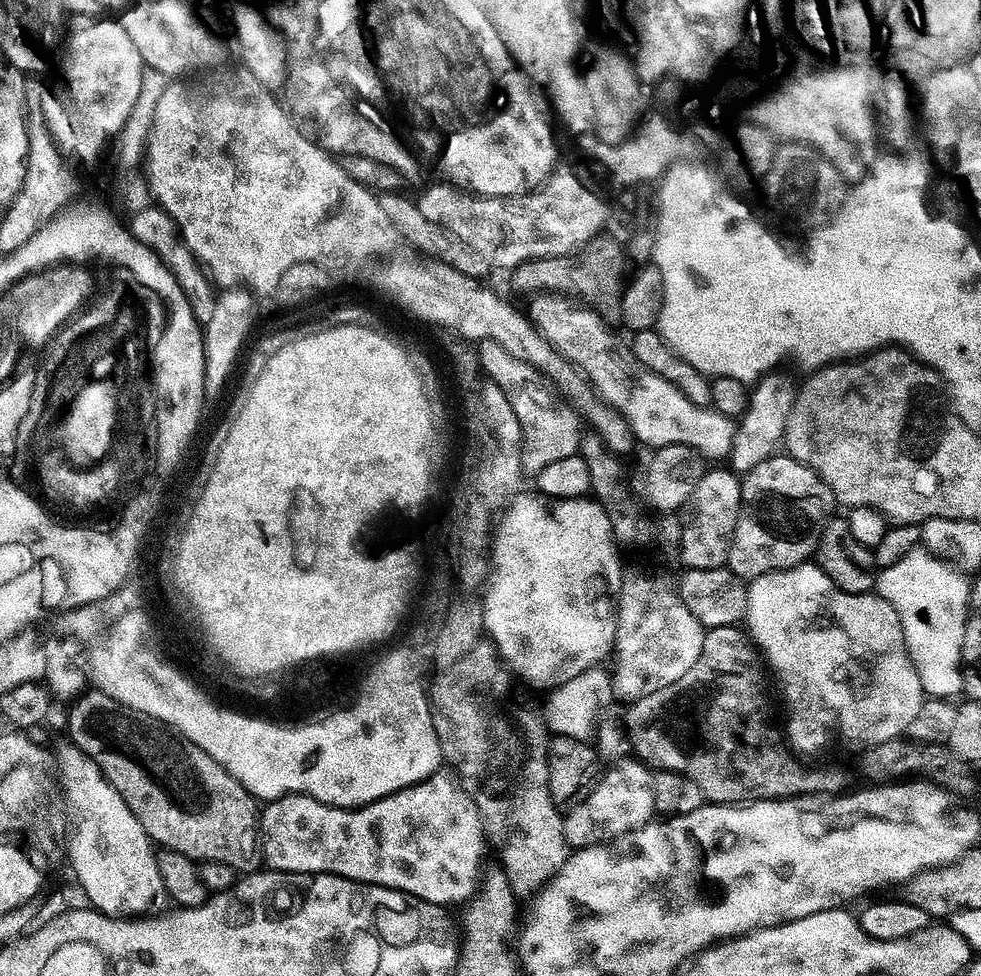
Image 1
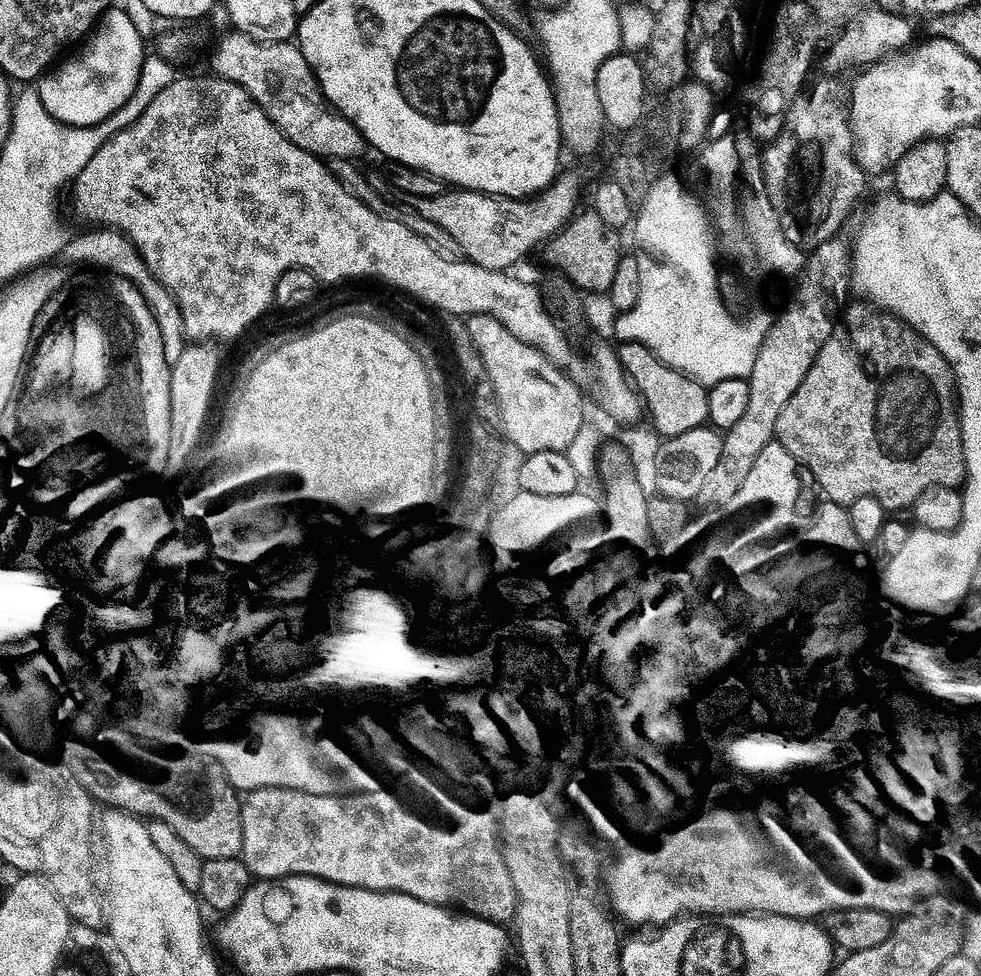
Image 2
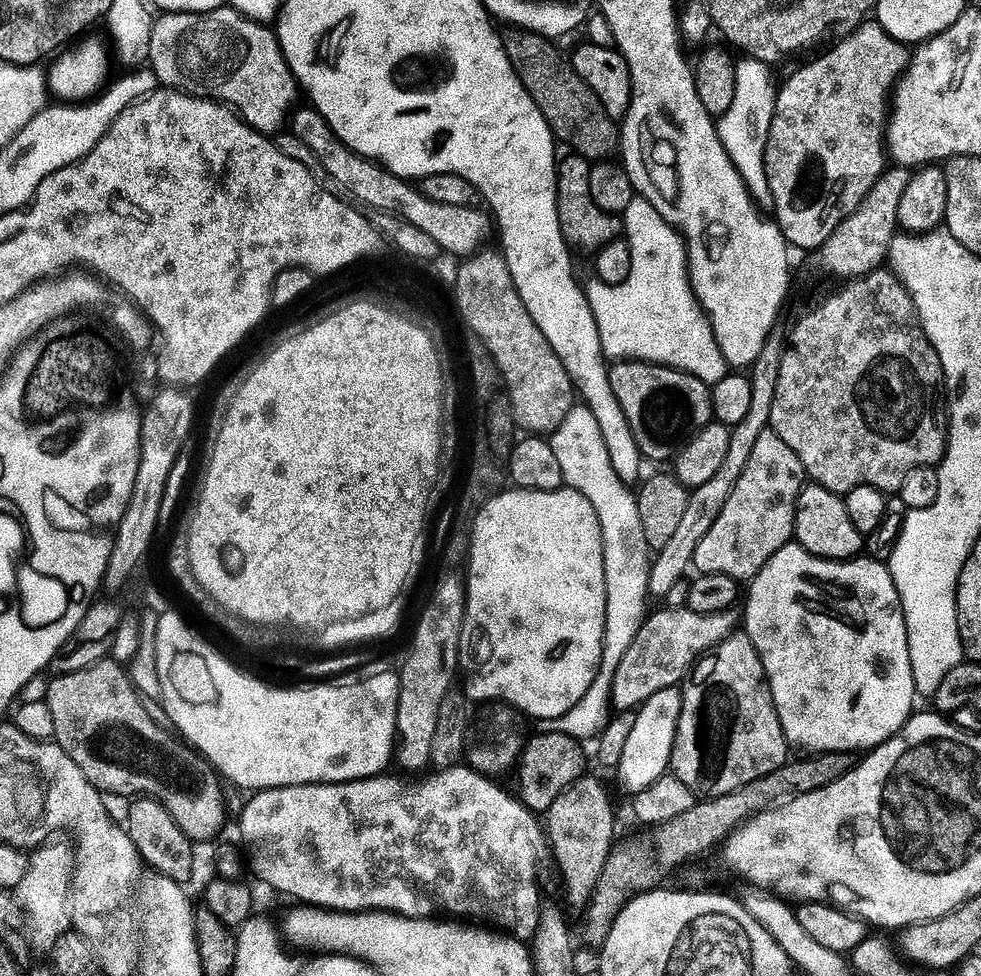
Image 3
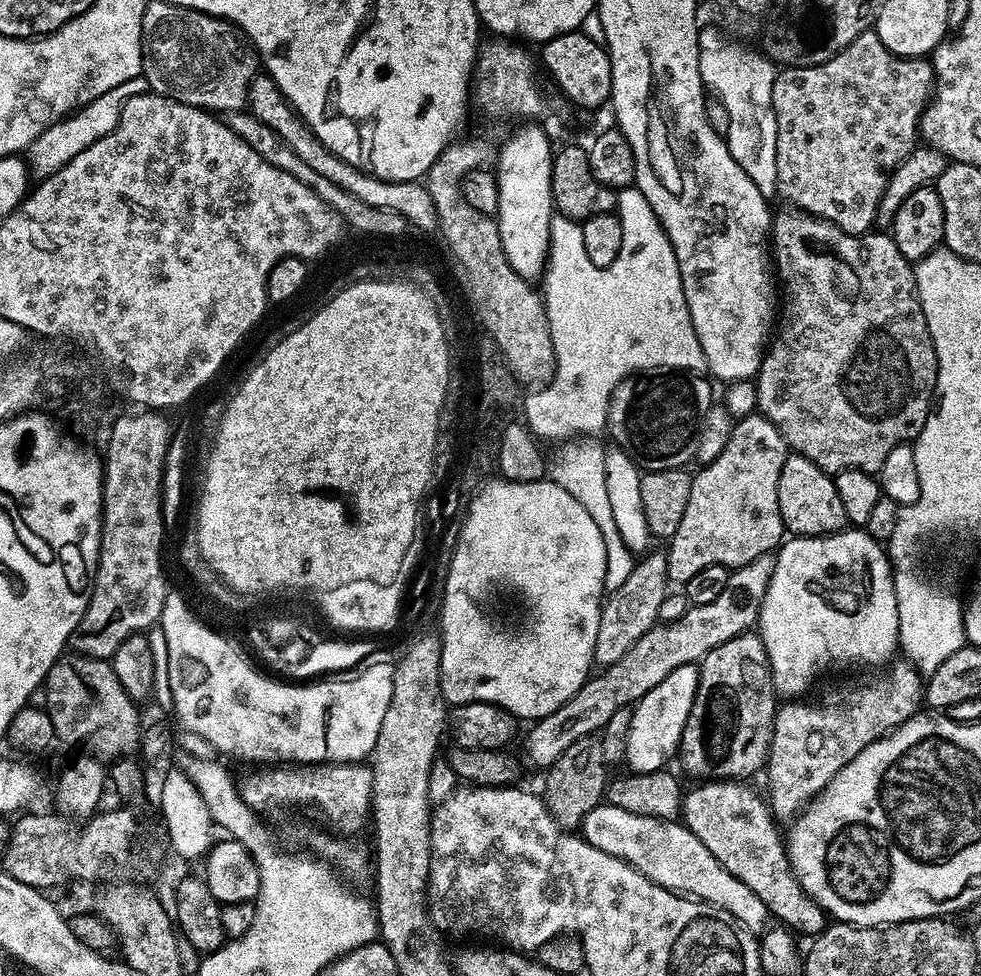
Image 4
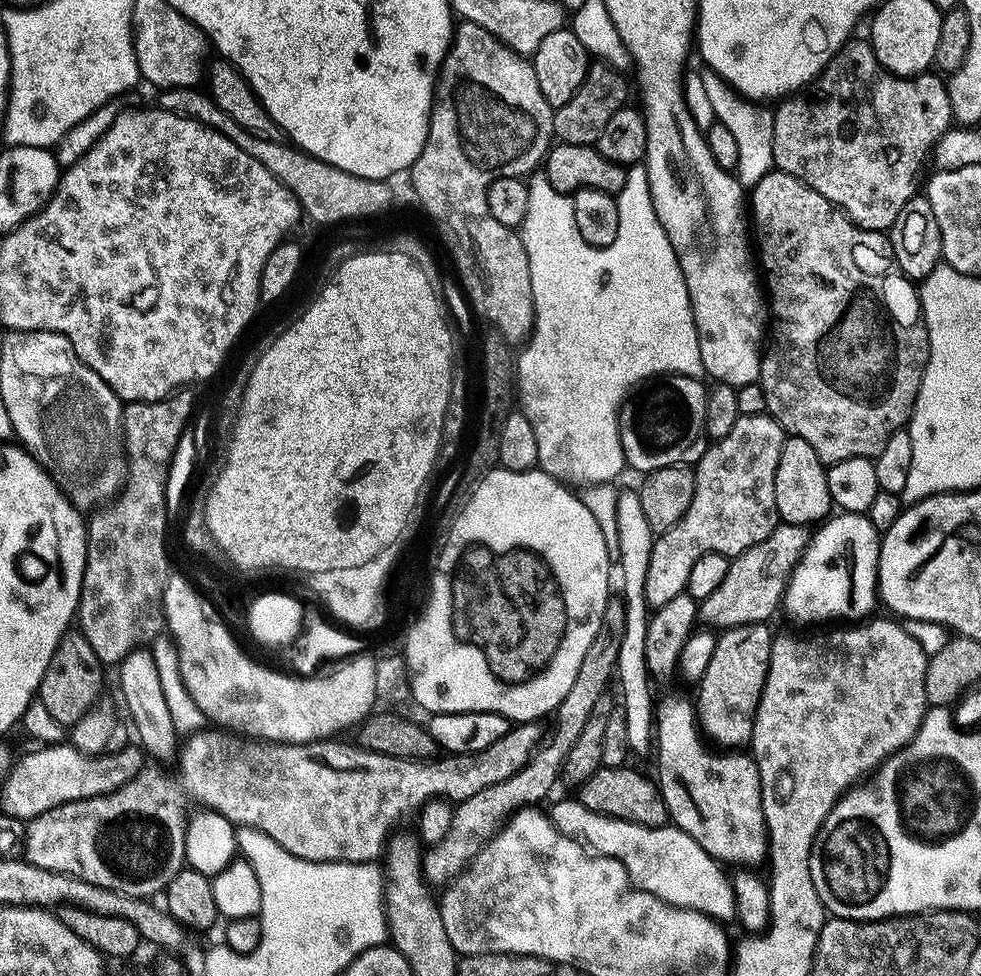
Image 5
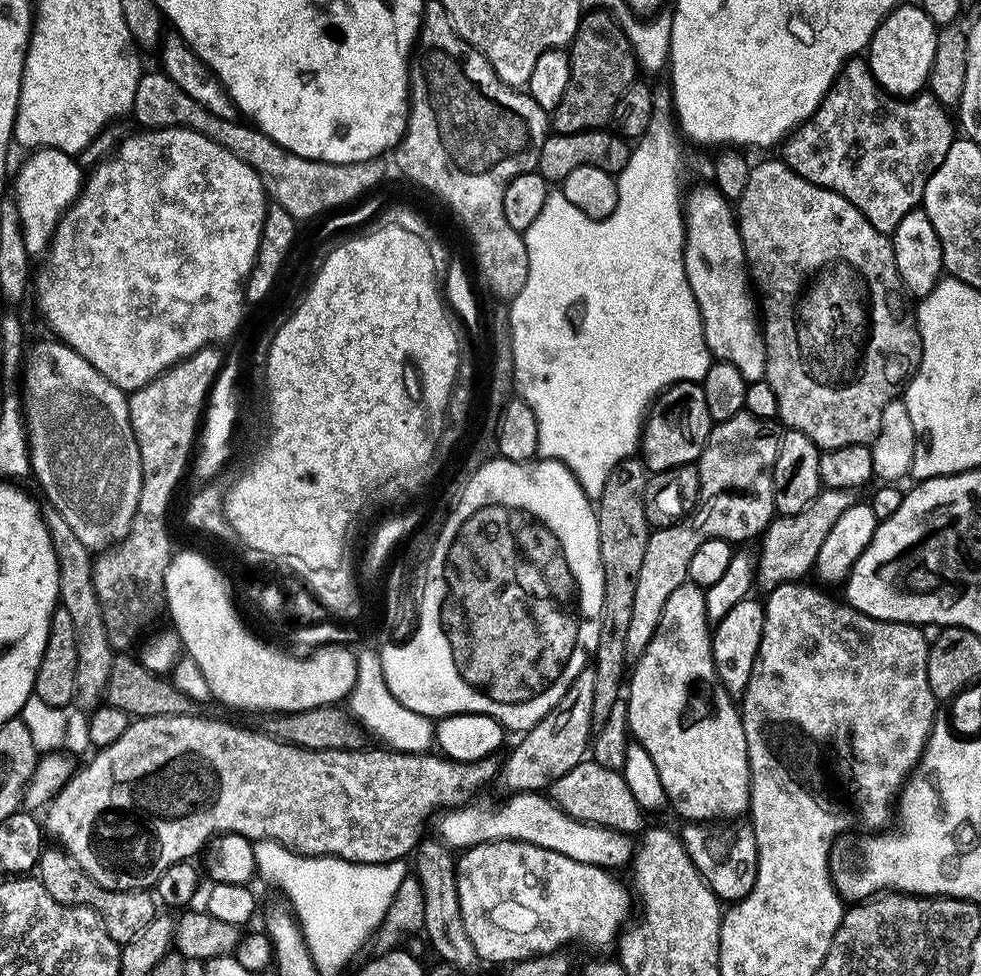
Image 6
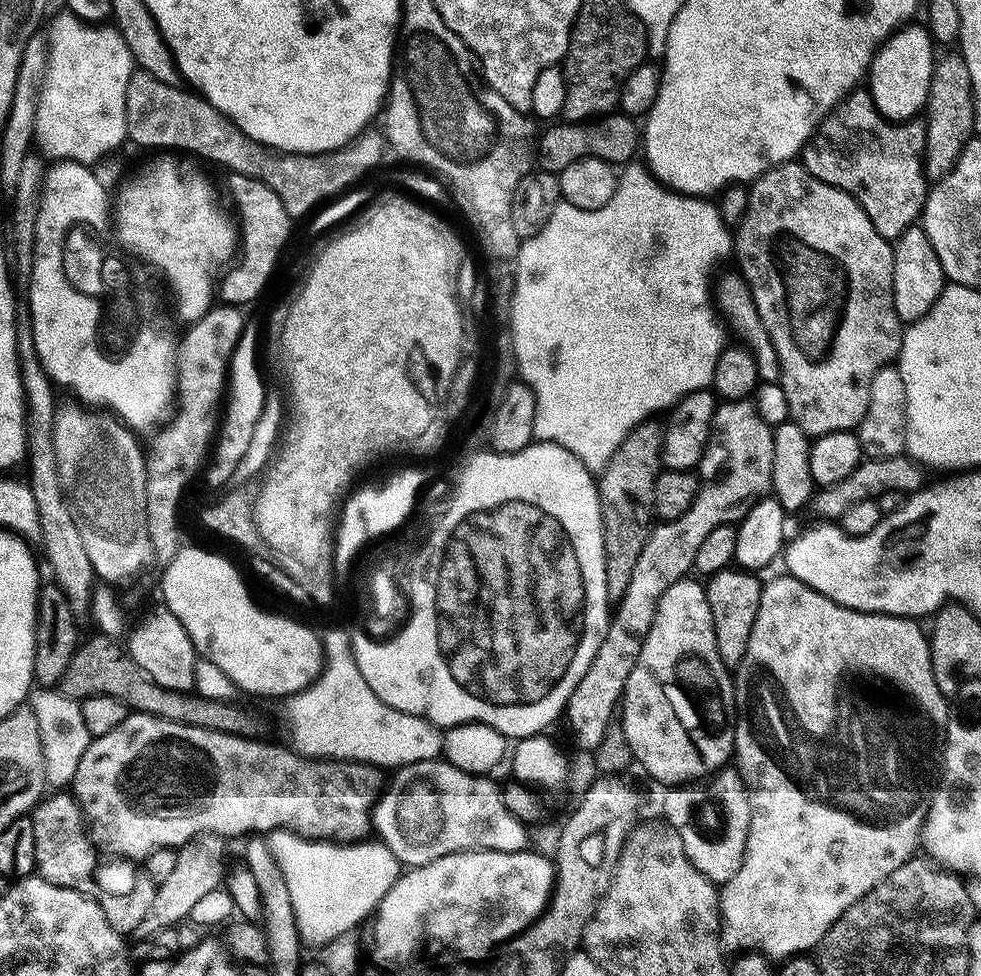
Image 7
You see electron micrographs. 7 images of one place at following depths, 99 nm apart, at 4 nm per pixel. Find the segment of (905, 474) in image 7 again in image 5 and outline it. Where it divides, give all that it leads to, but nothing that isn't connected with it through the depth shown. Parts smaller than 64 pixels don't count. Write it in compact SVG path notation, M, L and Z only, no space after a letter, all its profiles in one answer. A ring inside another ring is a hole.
M781 523L766 542L758 542L754 550L746 550L746 554L732 560L726 582L722 582L722 586L718 586L718 590L699 605L699 619L705 620L704 624L712 630L768 624L771 616L781 611L788 583L798 562L806 554L809 539L809 529Z

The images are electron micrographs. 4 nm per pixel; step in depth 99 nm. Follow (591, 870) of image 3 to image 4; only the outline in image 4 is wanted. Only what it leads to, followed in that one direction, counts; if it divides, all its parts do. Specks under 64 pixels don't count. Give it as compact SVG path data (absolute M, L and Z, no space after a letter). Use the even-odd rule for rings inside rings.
M599 735L587 736L574 742L574 746L570 746L570 750L566 750L562 758L558 758L556 765L547 773L548 789L542 792L542 796L547 803L549 814L560 823L561 828L579 829L584 819L595 808L605 803L610 785L608 772L610 772L610 766L603 758L603 742Z

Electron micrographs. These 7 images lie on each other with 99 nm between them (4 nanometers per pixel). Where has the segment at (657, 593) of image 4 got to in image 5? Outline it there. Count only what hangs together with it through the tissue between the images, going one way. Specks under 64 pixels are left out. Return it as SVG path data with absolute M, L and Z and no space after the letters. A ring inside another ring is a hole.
M620 602L609 603L604 615L604 626L600 629L594 646L590 646L590 654L586 654L586 662L582 662L578 678L574 678L574 687L554 713L556 733L553 736L551 733L550 738L545 739L539 750L532 755L531 762L521 772L514 774L514 778L498 786L490 786L482 790L482 794L474 794L474 798L459 801L455 805L456 813L454 822L450 825L450 834L446 834L446 838L442 838L436 848L424 852L424 879L429 885L447 886L457 880L471 868L480 851L519 809L543 805L543 800L555 790L556 783L561 783L564 763L570 750L574 750L574 742L578 742L582 730L586 730L586 722L594 706L598 706L598 698L609 691L608 683L612 684L617 675L620 641L624 638L626 622L625 605Z

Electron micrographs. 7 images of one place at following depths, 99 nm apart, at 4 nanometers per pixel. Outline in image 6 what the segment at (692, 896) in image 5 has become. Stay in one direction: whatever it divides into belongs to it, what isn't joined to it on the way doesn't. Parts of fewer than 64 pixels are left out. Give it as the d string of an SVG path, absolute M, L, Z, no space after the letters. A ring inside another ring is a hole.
M522 792L507 798L509 800L505 804L486 805L473 802L445 811L439 817L439 839L453 850L477 848L480 844L493 844L499 840L517 840L544 850L554 850L574 862L605 870L617 870L616 868L624 868L627 864L629 867L633 863L634 840L631 835L575 820L555 801L539 792Z

